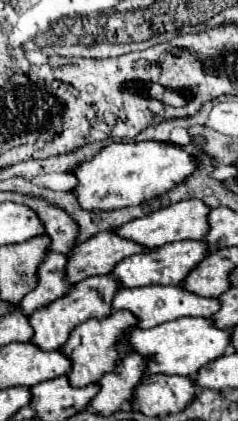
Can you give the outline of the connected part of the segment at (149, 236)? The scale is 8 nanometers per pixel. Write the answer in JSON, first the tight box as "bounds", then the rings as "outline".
{"bounds":[116,199,210,249],"outline":[[[186,199],[186,201],[178,201],[178,203],[170,205],[170,207],[164,207],[160,211],[154,211],[154,213],[142,217],[142,219],[134,219],[134,221],[122,225],[120,229],[116,229],[116,233],[122,235],[124,239],[142,243],[144,247],[150,247],[150,249],[162,247],[162,245],[172,243],[172,241],[204,239],[208,235],[208,231],[210,231],[208,213],[210,213],[210,207],[204,201],[200,201],[200,199]]]}

